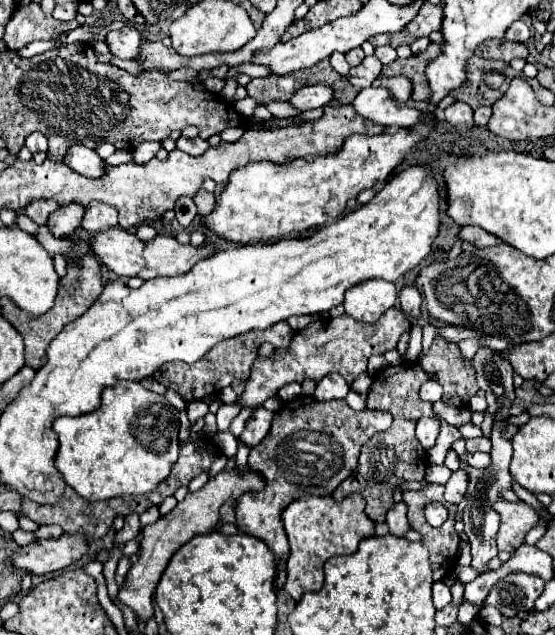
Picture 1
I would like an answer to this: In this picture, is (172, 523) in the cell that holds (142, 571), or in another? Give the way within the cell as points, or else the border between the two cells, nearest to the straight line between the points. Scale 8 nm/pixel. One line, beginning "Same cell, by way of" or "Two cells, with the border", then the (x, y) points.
Same cell, by way of (162, 552)

